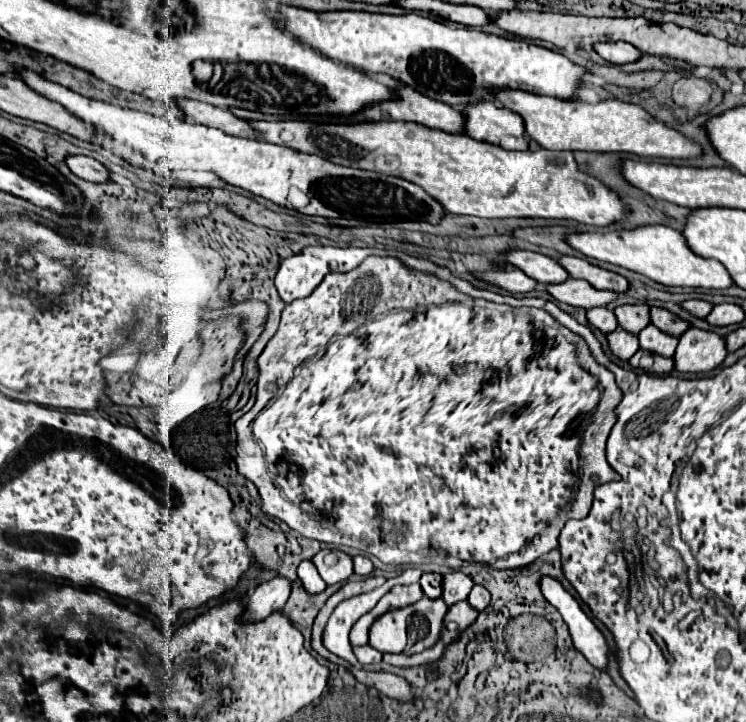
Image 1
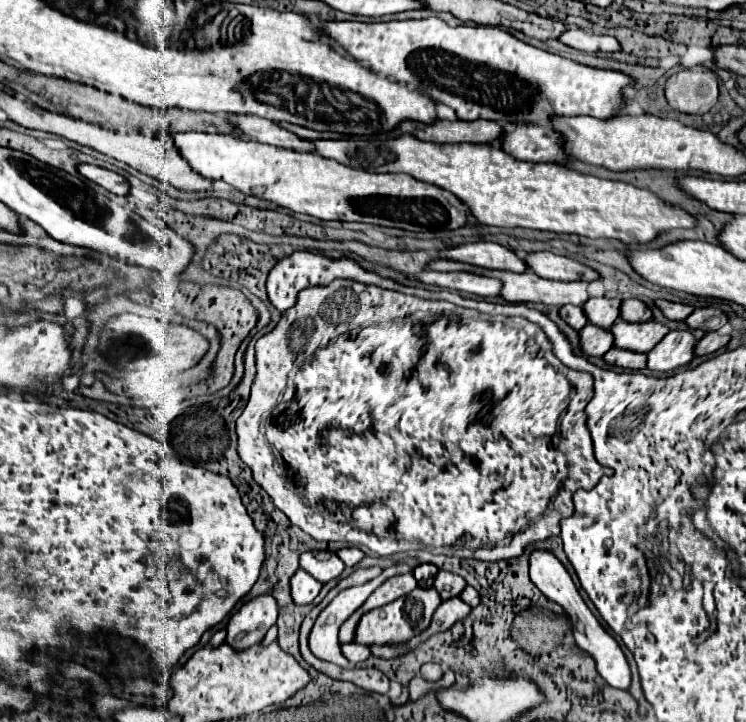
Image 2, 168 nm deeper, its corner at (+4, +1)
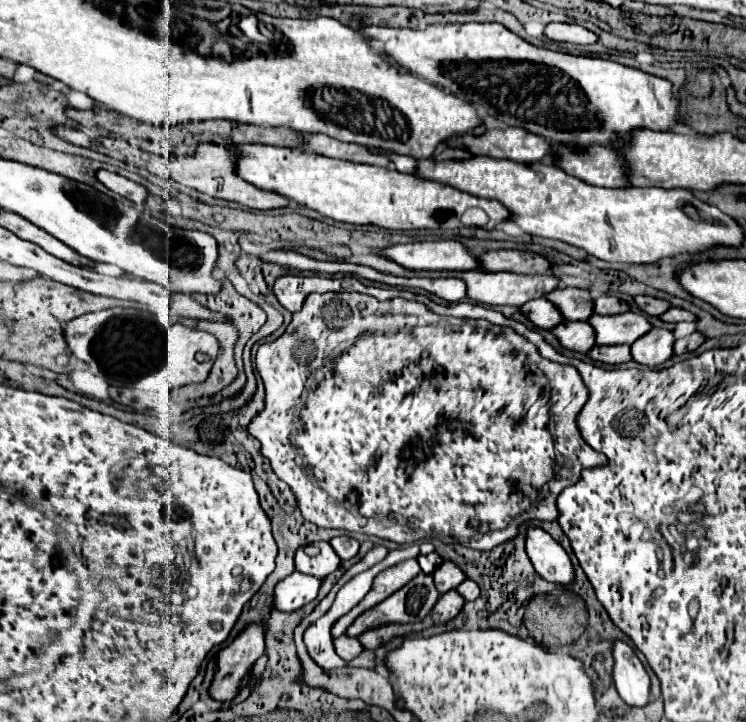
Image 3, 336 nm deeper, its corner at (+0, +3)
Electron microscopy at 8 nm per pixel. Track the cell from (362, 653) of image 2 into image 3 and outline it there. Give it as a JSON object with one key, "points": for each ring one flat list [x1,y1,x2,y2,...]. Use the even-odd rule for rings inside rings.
{"points":[[340,636,340,638,334,638,334,646,336,646,336,654,350,662,352,658,356,658,364,648,362,644,356,640,356,638,350,638,350,636]]}

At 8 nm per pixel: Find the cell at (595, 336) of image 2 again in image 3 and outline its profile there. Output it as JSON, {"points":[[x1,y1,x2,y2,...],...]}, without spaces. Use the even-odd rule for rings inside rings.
{"points":[[560,322,560,326,554,326,550,330,564,348,586,354,596,342,594,342,594,330,588,322]]}

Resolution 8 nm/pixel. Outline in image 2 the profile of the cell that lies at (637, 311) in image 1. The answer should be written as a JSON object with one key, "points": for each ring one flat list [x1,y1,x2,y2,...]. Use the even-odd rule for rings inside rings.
{"points":[[590,298,584,304,584,312,590,320,590,324,596,324,600,328,612,328,620,320,620,300,616,298]]}

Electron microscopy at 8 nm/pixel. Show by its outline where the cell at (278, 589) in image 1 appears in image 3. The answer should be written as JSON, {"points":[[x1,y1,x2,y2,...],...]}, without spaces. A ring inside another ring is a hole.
{"points":[[250,624,230,646,218,652,214,678,208,688,210,698,222,704,232,702,242,690,242,680,248,678,248,670,262,654,264,628,260,624]]}

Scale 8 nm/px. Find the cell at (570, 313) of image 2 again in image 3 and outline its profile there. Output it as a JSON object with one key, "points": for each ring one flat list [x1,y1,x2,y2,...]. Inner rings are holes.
{"points":[[536,298,532,302,526,302,522,308,520,308,522,314,528,316,528,320,538,326,538,328,554,328,556,324,560,324,564,318,562,314,556,310,556,306,552,302,548,302,546,298]]}

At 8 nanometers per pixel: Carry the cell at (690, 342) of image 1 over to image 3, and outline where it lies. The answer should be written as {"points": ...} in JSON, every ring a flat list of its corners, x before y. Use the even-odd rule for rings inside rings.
{"points":[[652,328,648,330,648,334,644,334,644,338,638,338,630,346,630,354,634,362,654,368,672,358,672,344,674,336,670,330]]}

